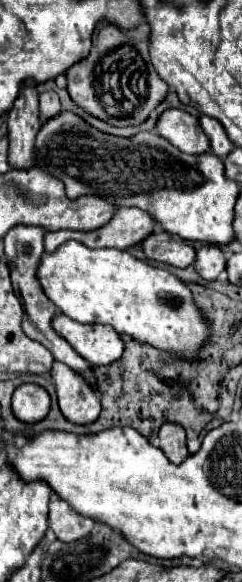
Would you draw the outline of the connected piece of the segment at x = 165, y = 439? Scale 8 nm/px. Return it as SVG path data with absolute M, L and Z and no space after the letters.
M165 423L159 431L159 449L167 455L169 461L173 463L181 463L183 459L189 457L187 451L187 439L185 439L185 431L181 425L177 423Z

